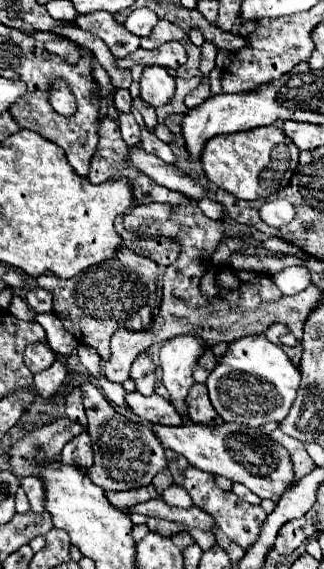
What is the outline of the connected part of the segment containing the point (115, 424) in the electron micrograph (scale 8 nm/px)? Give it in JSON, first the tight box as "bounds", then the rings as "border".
{"bounds":[79,381,167,491],"border":[[[85,381],[79,389],[89,419],[87,433],[93,437],[93,453],[95,453],[95,463],[87,471],[87,475],[95,485],[99,485],[105,491],[137,489],[149,485],[155,475],[167,469],[163,445],[147,425],[129,421],[127,417],[117,413],[91,381]]]}

